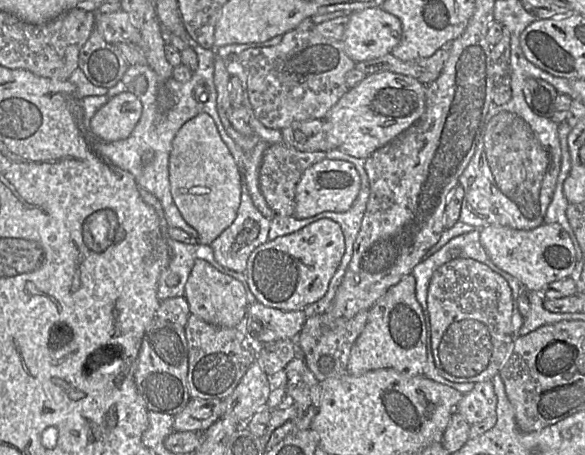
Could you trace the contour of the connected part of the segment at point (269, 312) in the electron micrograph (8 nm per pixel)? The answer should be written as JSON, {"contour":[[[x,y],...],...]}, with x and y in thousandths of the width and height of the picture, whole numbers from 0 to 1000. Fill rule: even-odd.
{"contour":[[[444,664],[426,670],[424,692],[446,712],[448,725],[443,712],[432,712],[424,727],[448,754],[506,745],[525,701],[520,681],[484,684]]]}

